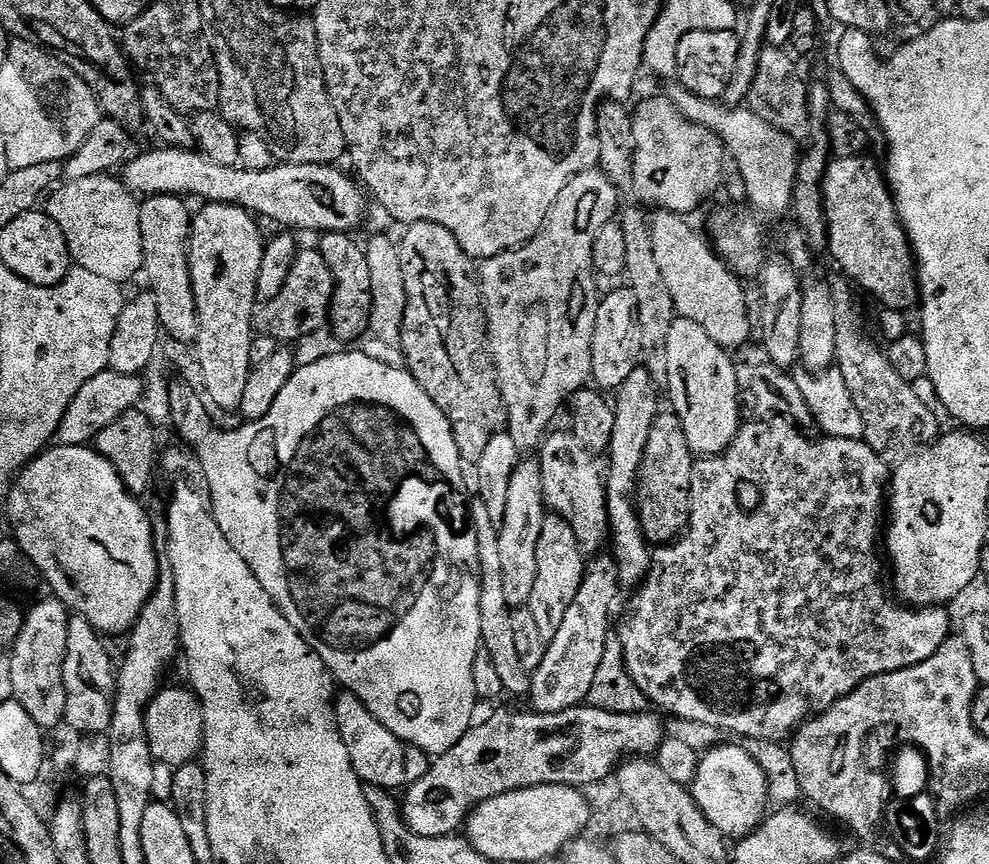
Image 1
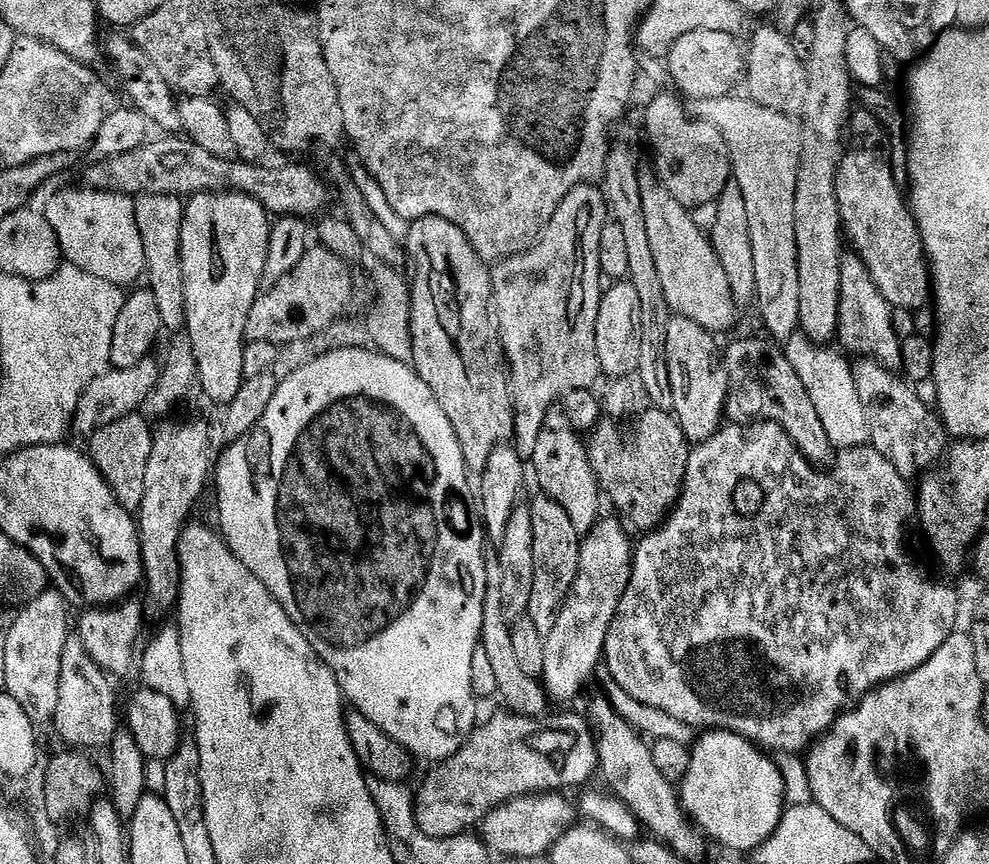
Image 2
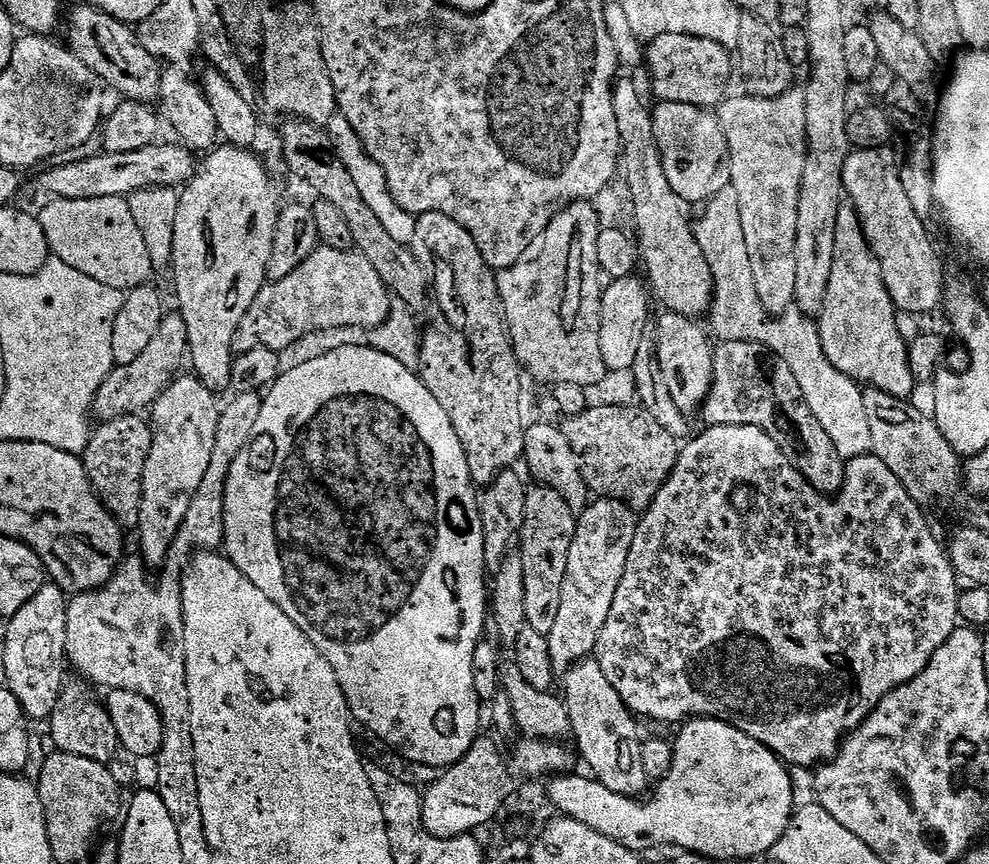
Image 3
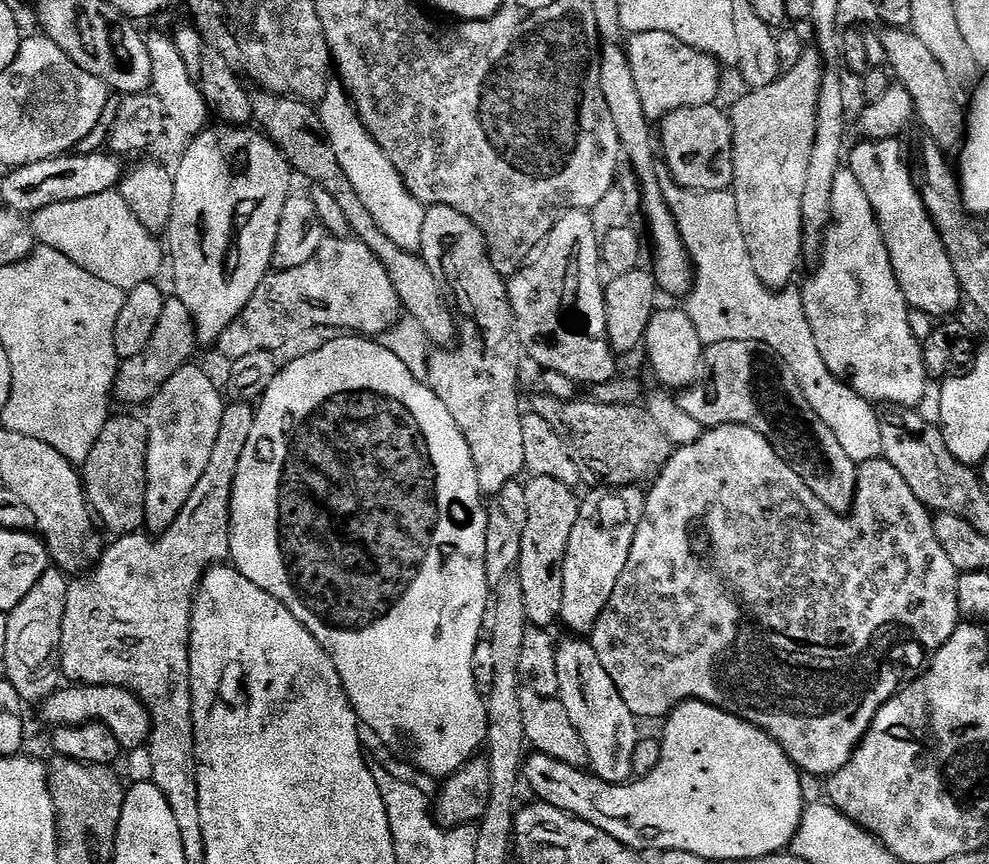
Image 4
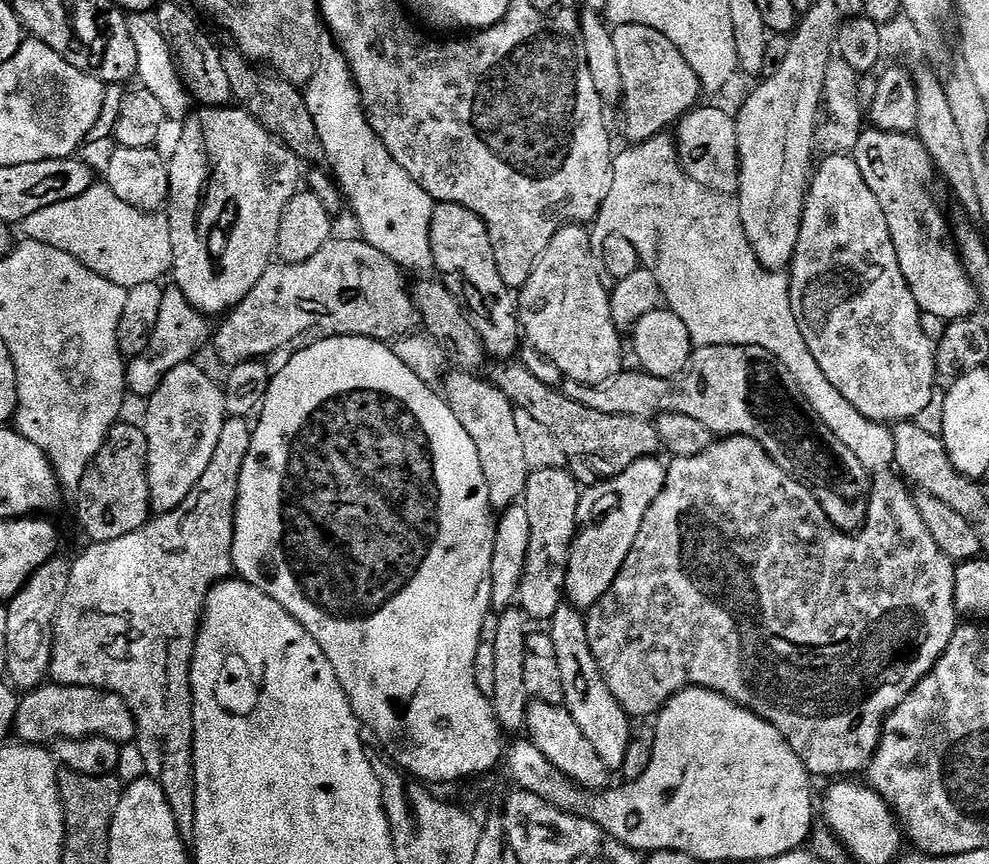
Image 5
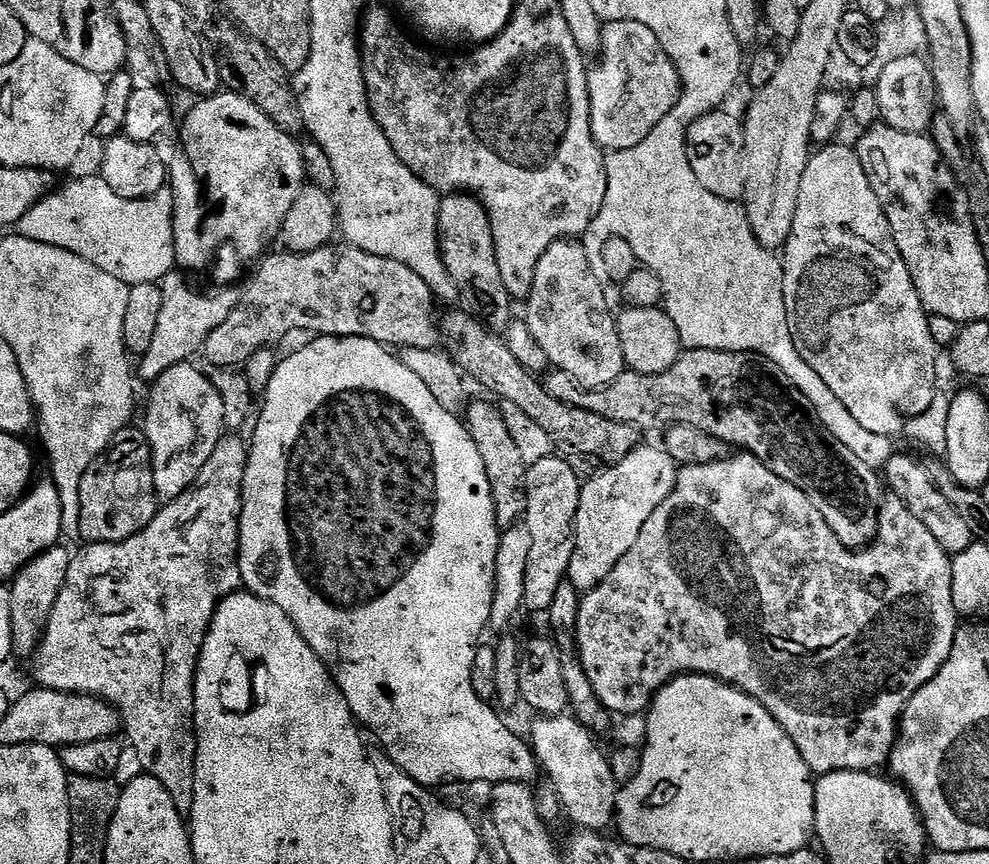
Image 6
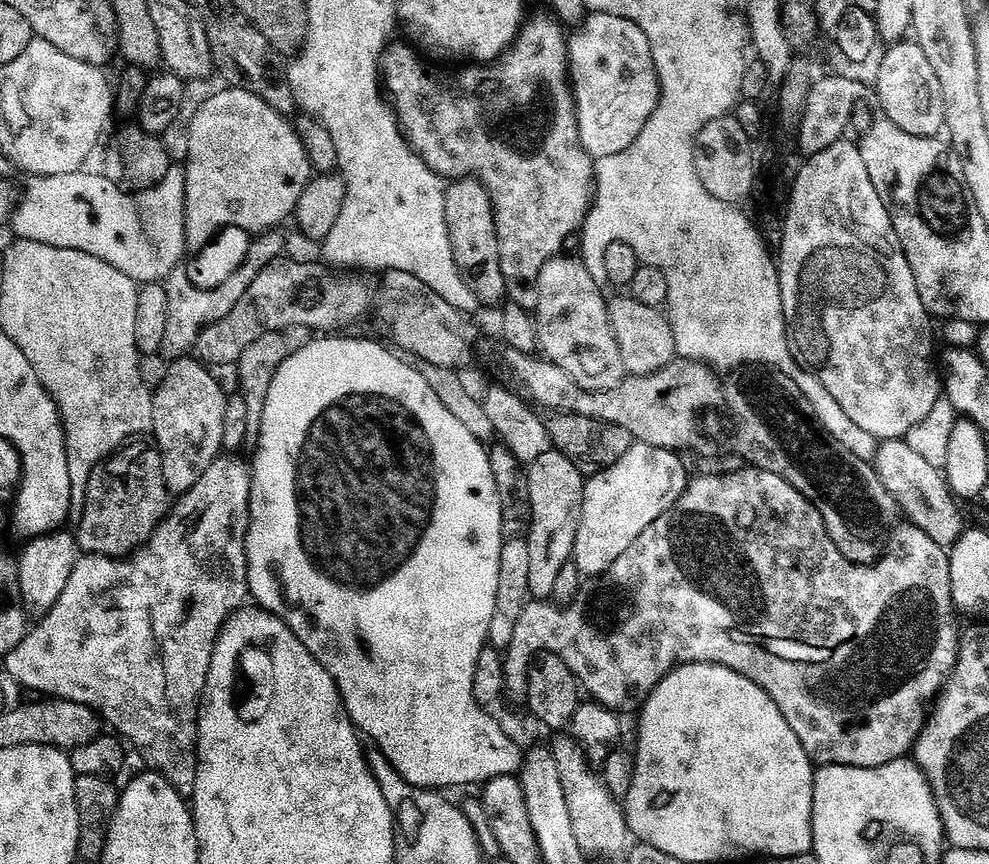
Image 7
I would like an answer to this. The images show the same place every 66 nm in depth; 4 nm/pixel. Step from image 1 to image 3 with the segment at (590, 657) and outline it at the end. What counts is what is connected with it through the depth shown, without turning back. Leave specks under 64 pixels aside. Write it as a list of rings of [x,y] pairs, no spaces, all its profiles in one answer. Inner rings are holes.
[[[611,498],[593,499],[579,513],[570,548],[570,562],[566,562],[562,606],[558,606],[554,630],[550,630],[547,636],[550,662],[554,662],[556,673],[566,674],[575,664],[595,653],[602,626],[606,626],[606,618],[610,618],[610,606],[614,606],[614,594],[618,594],[618,582],[622,582],[622,574],[626,570],[626,558],[630,558],[637,523],[637,513],[622,501]]]

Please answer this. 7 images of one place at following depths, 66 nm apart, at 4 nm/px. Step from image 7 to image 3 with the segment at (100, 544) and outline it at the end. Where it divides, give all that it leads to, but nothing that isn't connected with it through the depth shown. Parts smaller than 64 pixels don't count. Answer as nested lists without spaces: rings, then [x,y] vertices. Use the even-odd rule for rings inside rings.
[[[137,414],[103,421],[93,431],[82,454],[93,492],[125,530],[140,527],[138,514],[142,514],[142,474],[146,470],[146,458],[150,458],[151,445],[152,425],[143,415]]]

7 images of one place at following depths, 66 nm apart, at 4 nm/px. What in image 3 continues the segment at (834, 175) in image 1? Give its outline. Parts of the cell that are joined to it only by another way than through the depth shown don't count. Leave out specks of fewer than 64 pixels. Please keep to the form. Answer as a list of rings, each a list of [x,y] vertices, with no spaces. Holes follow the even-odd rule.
[[[891,147],[871,148],[862,150],[857,148],[846,158],[844,167],[844,195],[850,201],[850,207],[856,211],[860,225],[864,231],[866,242],[872,248],[872,253],[882,266],[882,278],[890,298],[896,309],[923,317],[936,307],[941,307],[946,296],[946,275],[944,264],[940,261],[940,252],[932,241],[933,233],[923,224],[922,219],[914,212],[913,204],[909,201],[902,186],[901,169],[896,166],[896,156]]]

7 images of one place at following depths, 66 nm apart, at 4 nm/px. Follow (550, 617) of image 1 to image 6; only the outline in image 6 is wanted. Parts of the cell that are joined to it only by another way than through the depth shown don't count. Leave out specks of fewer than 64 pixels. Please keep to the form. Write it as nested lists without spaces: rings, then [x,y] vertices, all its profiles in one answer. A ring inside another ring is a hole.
[[[553,454],[542,458],[542,462],[534,462],[528,466],[528,475],[524,477],[524,485],[528,488],[528,514],[526,526],[530,530],[530,559],[526,561],[526,598],[524,608],[527,611],[547,613],[548,607],[554,602],[554,594],[558,594],[558,586],[568,574],[570,558],[576,545],[576,515],[580,509],[580,489],[582,476],[579,476],[568,464],[563,455]]]

